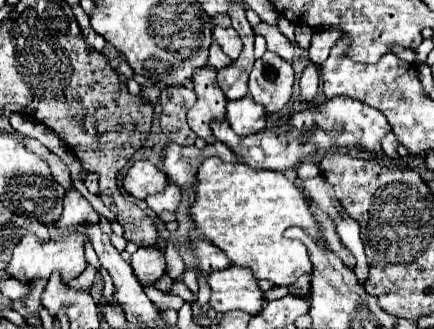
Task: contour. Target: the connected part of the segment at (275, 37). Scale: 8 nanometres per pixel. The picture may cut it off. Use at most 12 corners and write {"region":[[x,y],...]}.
{"region":[[261,22],[257,34],[267,40],[267,50],[293,64],[295,46],[277,26]]}

